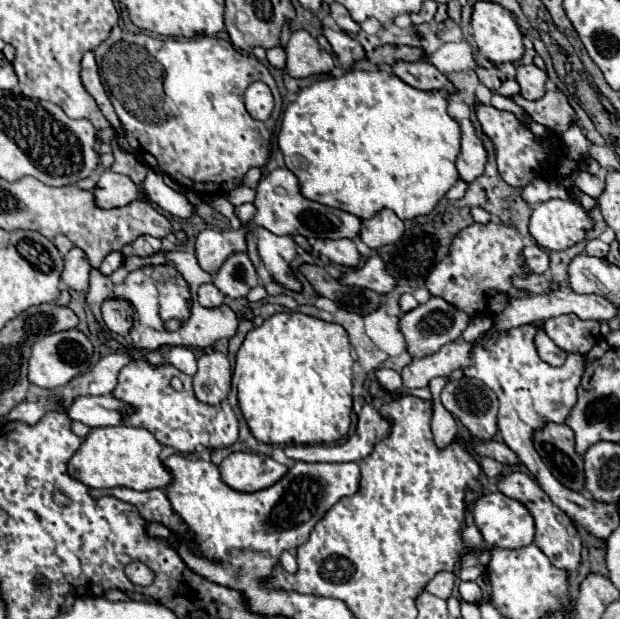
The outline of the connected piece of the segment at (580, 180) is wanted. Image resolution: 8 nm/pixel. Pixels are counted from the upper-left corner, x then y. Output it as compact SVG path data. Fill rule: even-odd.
M582 170L578 174L578 178L574 180L574 186L592 198L598 198L604 192L604 182L598 176L592 176L588 170Z

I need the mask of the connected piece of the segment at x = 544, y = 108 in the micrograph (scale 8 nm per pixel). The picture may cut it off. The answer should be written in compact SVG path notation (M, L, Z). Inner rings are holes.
M560 90L546 92L542 98L538 98L534 102L524 100L522 96L514 96L514 102L520 104L532 116L534 122L548 126L556 134L562 134L564 130L570 128L570 124L578 122L576 112L572 110L568 98Z

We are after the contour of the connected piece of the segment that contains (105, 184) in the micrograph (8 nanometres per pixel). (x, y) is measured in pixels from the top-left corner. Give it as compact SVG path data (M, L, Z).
M106 170L100 176L94 194L96 194L96 204L100 208L118 208L138 198L138 186L130 180L130 176Z

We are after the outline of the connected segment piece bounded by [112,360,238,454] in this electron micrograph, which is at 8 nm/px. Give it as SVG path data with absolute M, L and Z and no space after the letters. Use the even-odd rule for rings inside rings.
M134 360L126 364L118 374L118 384L112 394L136 408L136 412L132 416L126 416L122 424L140 426L148 430L160 444L172 446L182 454L190 454L198 444L206 448L220 448L230 446L238 440L238 422L230 404L226 400L218 406L198 402L192 390L192 378L168 362L164 362L160 368L152 368L146 360ZM172 376L178 376L184 382L182 392L176 392L170 386Z

